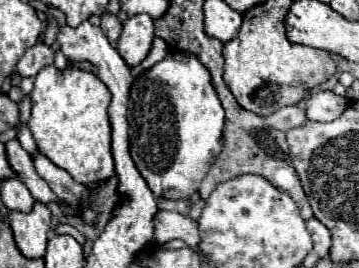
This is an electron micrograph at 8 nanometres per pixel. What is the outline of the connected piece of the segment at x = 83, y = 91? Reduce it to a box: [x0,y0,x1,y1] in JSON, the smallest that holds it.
[29,64,115,186]

